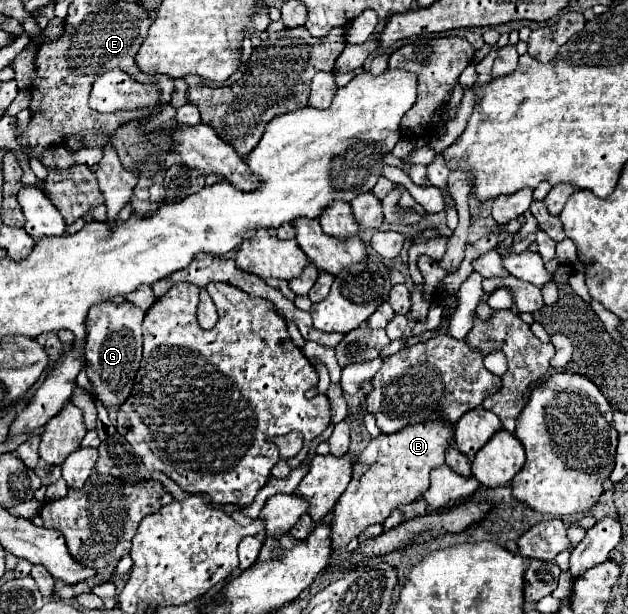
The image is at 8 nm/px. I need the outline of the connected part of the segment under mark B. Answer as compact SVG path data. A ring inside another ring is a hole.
M427 420L423 424L411 424L407 428L401 428L395 434L383 434L373 438L365 450L358 456L353 466L353 478L335 504L335 518L331 522L331 538L333 538L333 548L343 548L347 546L353 538L357 538L365 528L377 522L385 522L385 518L403 504L411 504L415 498L419 498L427 488L429 488L429 472L435 470L435 466L445 464L445 452L453 444L453 426L447 424L447 420Z

